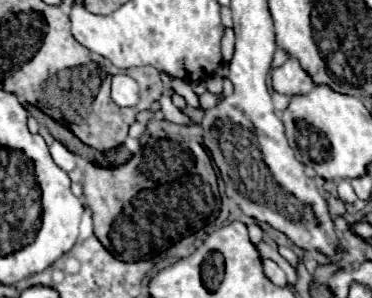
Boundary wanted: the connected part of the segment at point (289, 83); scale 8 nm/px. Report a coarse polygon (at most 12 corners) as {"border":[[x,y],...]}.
{"border":[[299,60],[273,70],[279,94],[307,94],[315,88]]}

